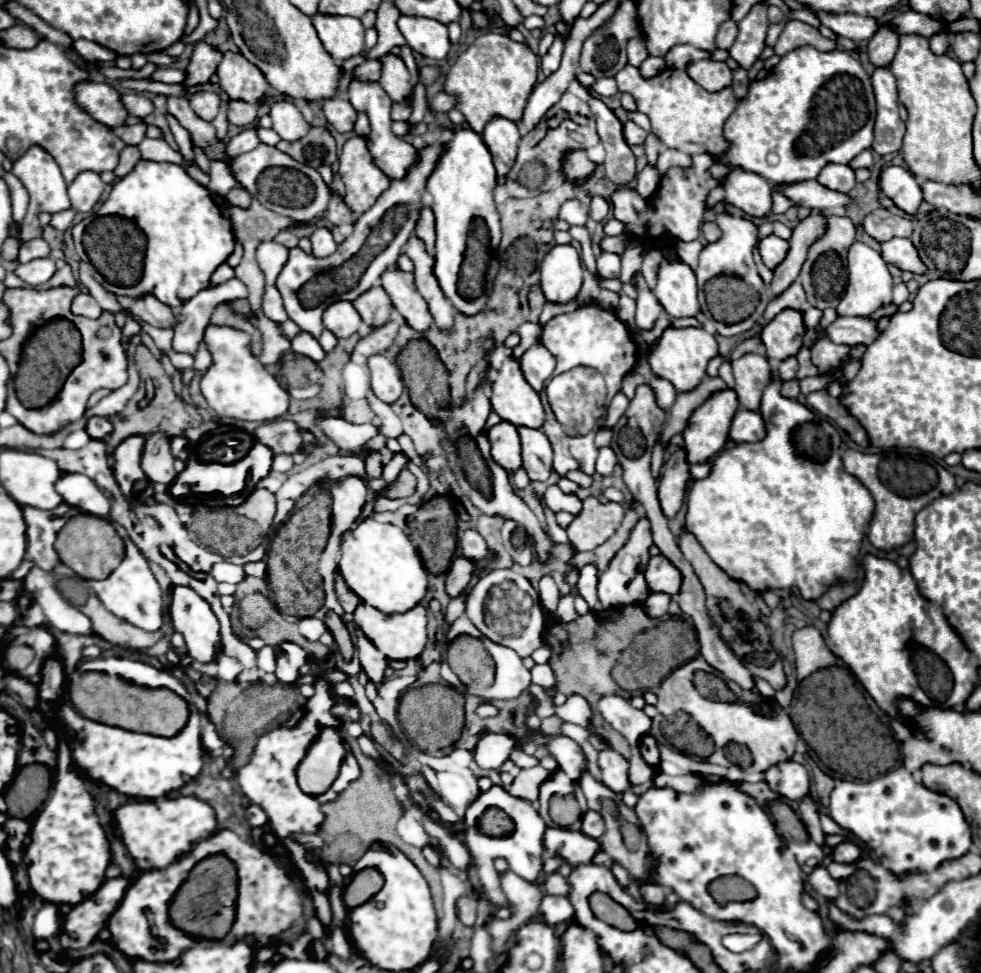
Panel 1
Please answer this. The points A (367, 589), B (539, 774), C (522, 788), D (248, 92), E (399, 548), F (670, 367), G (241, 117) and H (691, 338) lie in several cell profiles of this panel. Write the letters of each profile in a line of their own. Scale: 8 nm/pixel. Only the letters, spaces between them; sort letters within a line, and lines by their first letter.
A E
B C
D
F H
G

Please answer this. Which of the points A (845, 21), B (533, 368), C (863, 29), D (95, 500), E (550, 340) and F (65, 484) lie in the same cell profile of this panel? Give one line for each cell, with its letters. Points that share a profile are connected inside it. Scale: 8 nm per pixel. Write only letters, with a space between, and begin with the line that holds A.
A C
B
D F
E

